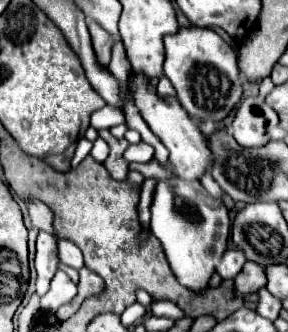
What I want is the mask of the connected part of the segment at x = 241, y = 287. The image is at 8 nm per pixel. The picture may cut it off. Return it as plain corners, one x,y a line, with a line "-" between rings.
247,262
243,266
243,272
235,278
235,298
243,298
247,294
257,292
265,286
265,272
259,264

